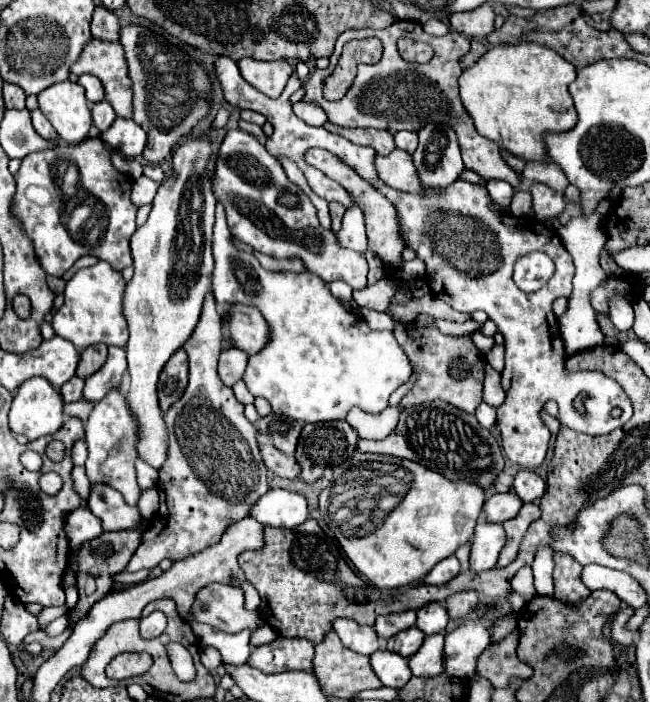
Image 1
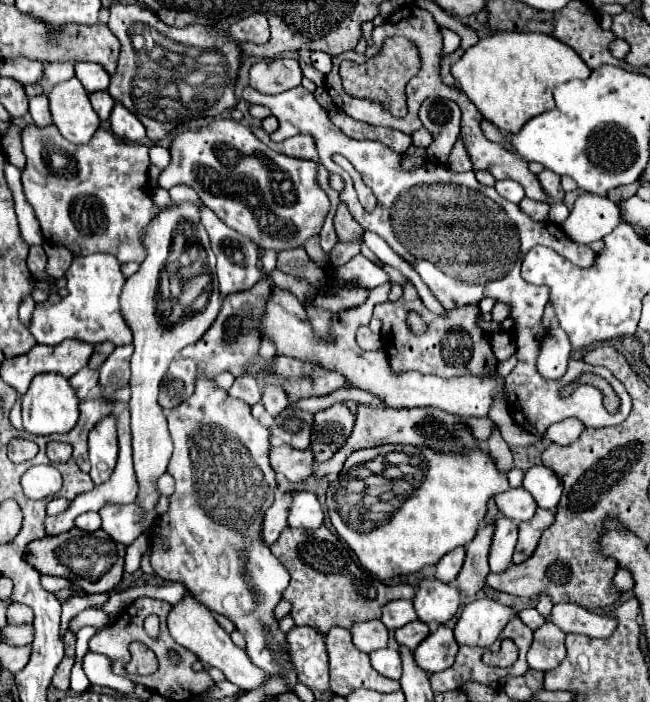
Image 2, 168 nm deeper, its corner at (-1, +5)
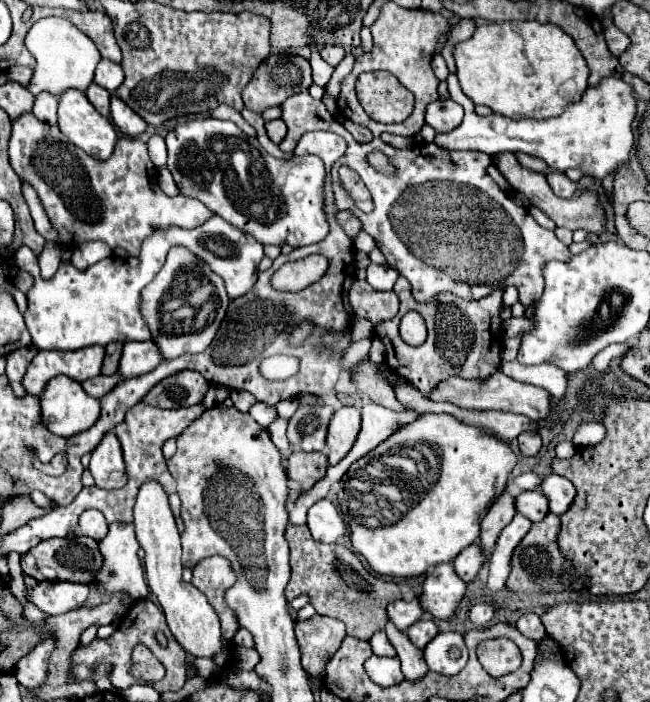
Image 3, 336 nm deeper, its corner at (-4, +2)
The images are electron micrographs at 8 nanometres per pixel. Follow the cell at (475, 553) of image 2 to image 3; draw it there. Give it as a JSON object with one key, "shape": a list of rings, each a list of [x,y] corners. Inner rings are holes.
{"shape":[[[505,491],[501,495],[501,499],[497,499],[497,503],[493,503],[493,507],[487,511],[487,515],[481,521],[481,535],[479,535],[479,547],[483,549],[485,555],[489,555],[499,539],[499,533],[503,531],[505,525],[511,523],[511,519],[515,517],[515,503],[513,497]]]}

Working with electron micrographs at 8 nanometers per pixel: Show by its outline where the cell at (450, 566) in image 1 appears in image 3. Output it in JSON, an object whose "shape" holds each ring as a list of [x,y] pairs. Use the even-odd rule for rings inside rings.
{"shape":[[[477,543],[465,547],[455,559],[453,559],[453,567],[455,567],[455,573],[465,581],[473,581],[481,569],[481,565],[485,563],[485,555],[481,551],[481,547],[477,547]]]}

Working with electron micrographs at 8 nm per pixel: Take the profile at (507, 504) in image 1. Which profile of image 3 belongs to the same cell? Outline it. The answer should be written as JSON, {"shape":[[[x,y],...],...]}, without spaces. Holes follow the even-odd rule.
{"shape":[[[539,491],[519,493],[515,497],[515,507],[517,507],[517,513],[521,513],[523,517],[527,517],[533,523],[541,521],[549,513],[547,499],[545,499],[545,495],[539,495]]]}

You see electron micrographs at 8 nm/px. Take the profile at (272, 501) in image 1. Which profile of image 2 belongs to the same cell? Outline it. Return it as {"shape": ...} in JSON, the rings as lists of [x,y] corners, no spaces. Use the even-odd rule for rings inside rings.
{"shape":[[[298,492],[294,496],[294,504],[290,508],[288,526],[292,528],[306,528],[306,530],[318,530],[324,526],[324,510],[312,492]]]}

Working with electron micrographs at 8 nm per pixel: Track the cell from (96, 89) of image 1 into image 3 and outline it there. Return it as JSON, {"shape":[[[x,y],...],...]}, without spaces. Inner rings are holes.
{"shape":[[[101,59],[97,69],[95,69],[95,83],[103,89],[107,89],[109,93],[115,93],[115,89],[123,83],[123,69],[121,65],[109,61],[109,59]]]}

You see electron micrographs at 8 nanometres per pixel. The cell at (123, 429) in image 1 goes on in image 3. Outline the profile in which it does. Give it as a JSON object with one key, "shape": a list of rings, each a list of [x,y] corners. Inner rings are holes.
{"shape":[[[107,431],[101,443],[91,453],[89,471],[95,485],[101,489],[119,489],[125,485],[125,465],[119,439],[113,431]]]}

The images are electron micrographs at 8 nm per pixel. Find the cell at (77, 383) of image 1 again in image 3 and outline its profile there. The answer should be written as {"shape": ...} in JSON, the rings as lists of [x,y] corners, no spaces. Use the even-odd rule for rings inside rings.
{"shape":[[[97,375],[97,377],[91,377],[87,381],[83,381],[81,385],[85,387],[85,393],[95,397],[95,399],[101,399],[109,389],[113,389],[117,385],[119,377],[117,375]]]}

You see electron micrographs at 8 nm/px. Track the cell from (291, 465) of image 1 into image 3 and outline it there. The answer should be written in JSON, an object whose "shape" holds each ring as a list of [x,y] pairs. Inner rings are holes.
{"shape":[[[295,451],[287,459],[287,475],[289,479],[295,479],[301,483],[303,489],[313,487],[317,479],[321,479],[327,471],[327,455],[321,451],[305,453],[305,451]]]}

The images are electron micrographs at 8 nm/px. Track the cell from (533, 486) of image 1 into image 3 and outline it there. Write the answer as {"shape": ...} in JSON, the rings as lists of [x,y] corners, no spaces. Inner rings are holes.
{"shape":[[[549,473],[541,481],[541,493],[549,499],[549,511],[555,515],[563,515],[565,509],[569,509],[569,503],[573,501],[575,487],[569,483],[569,479]]]}

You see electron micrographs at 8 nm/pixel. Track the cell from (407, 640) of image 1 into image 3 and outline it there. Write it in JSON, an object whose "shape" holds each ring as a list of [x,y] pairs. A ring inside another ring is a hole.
{"shape":[[[417,621],[407,629],[409,641],[413,641],[413,645],[419,649],[423,649],[435,635],[437,635],[435,621]]]}

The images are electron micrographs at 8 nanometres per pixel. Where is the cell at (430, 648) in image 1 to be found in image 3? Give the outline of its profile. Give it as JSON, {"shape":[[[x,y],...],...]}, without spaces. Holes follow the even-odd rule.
{"shape":[[[447,631],[447,633],[437,633],[435,639],[425,647],[425,661],[431,671],[441,673],[441,675],[457,675],[465,663],[467,663],[467,647],[463,641],[463,635],[457,631]],[[459,647],[461,657],[459,659],[449,659],[449,649]]]}

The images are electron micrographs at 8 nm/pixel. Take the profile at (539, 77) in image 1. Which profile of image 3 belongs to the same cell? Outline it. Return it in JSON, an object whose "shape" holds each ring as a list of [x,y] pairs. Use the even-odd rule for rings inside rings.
{"shape":[[[537,21],[481,25],[471,39],[455,47],[453,57],[463,93],[473,103],[487,105],[493,113],[509,119],[549,119],[559,115],[565,103],[581,97],[589,77],[585,59],[573,39],[557,25],[541,25]]]}

